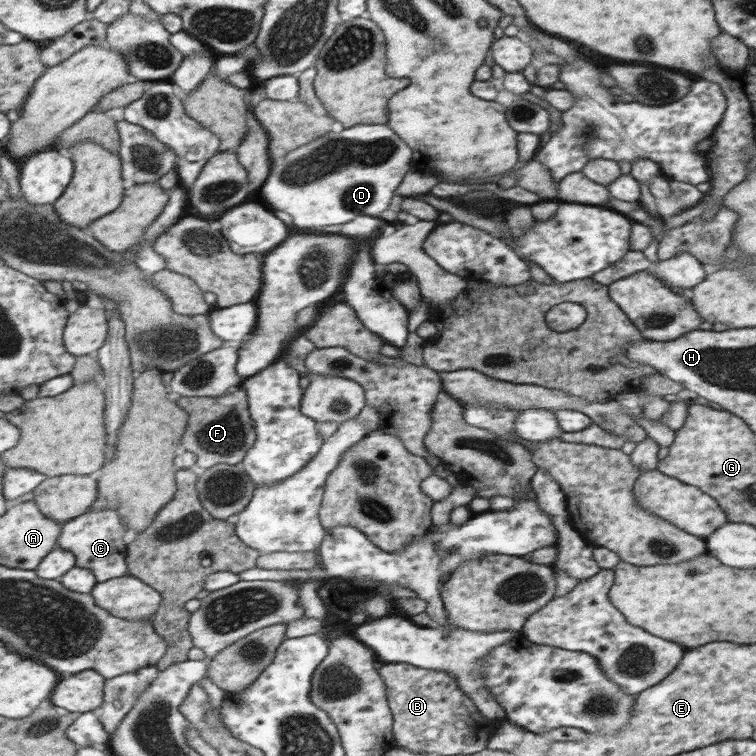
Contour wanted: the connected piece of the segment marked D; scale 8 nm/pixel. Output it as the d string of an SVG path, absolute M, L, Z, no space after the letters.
M358 124L338 133L330 131L304 146L328 144L330 140L338 140L338 170L302 186L278 182L269 175L260 188L262 198L274 210L292 216L292 224L298 228L334 226L350 222L356 216L382 214L390 206L394 190L403 182L404 174L410 170L413 150L398 134L392 132L388 124Z

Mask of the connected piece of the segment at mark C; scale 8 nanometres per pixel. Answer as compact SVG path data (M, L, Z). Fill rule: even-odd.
M114 510L92 511L64 524L63 528L59 546L74 552L78 567L92 570L99 583L130 574L127 545L124 540L129 527L124 525L120 513Z

